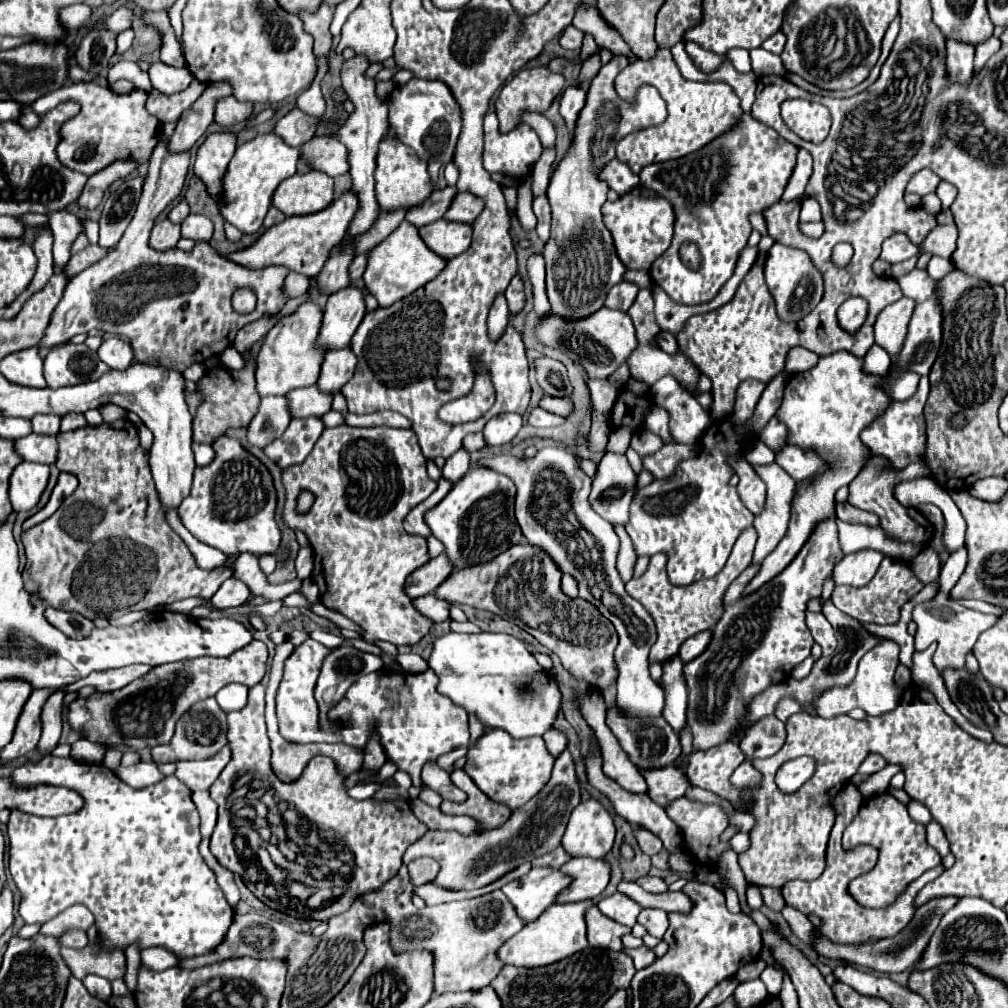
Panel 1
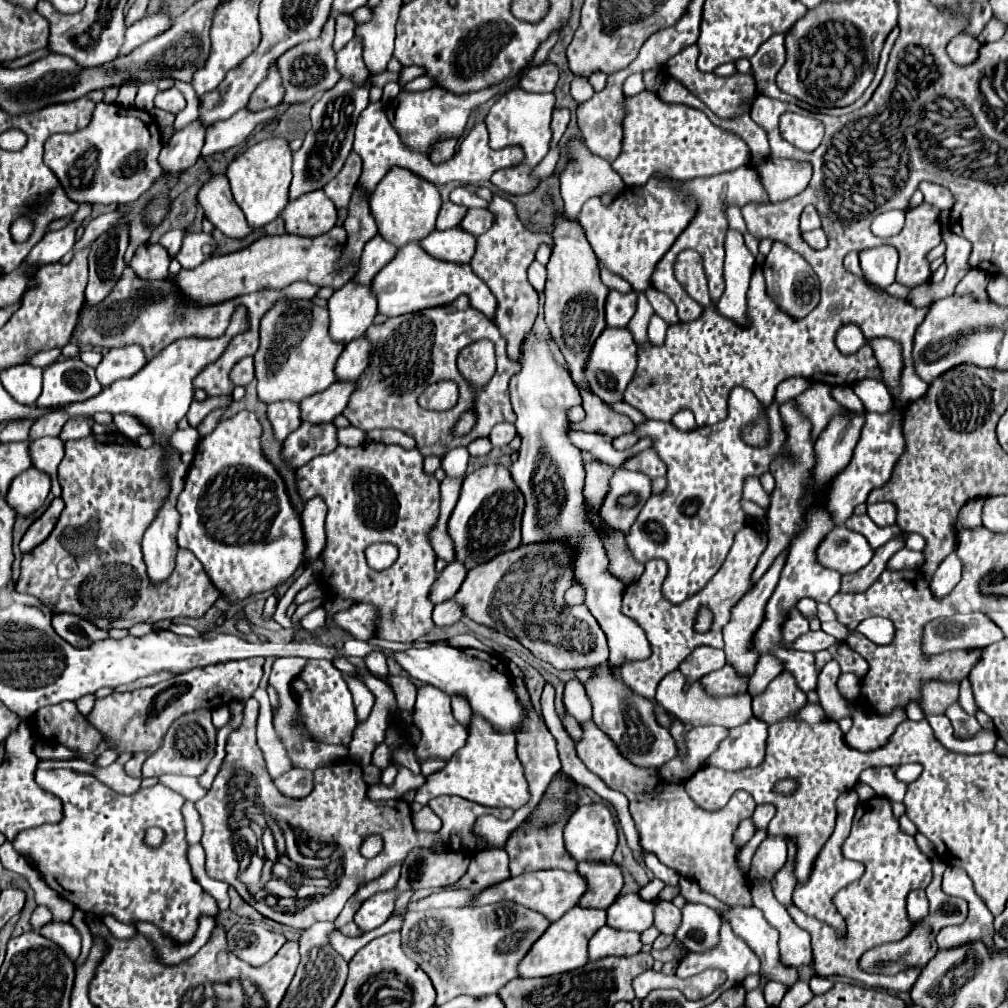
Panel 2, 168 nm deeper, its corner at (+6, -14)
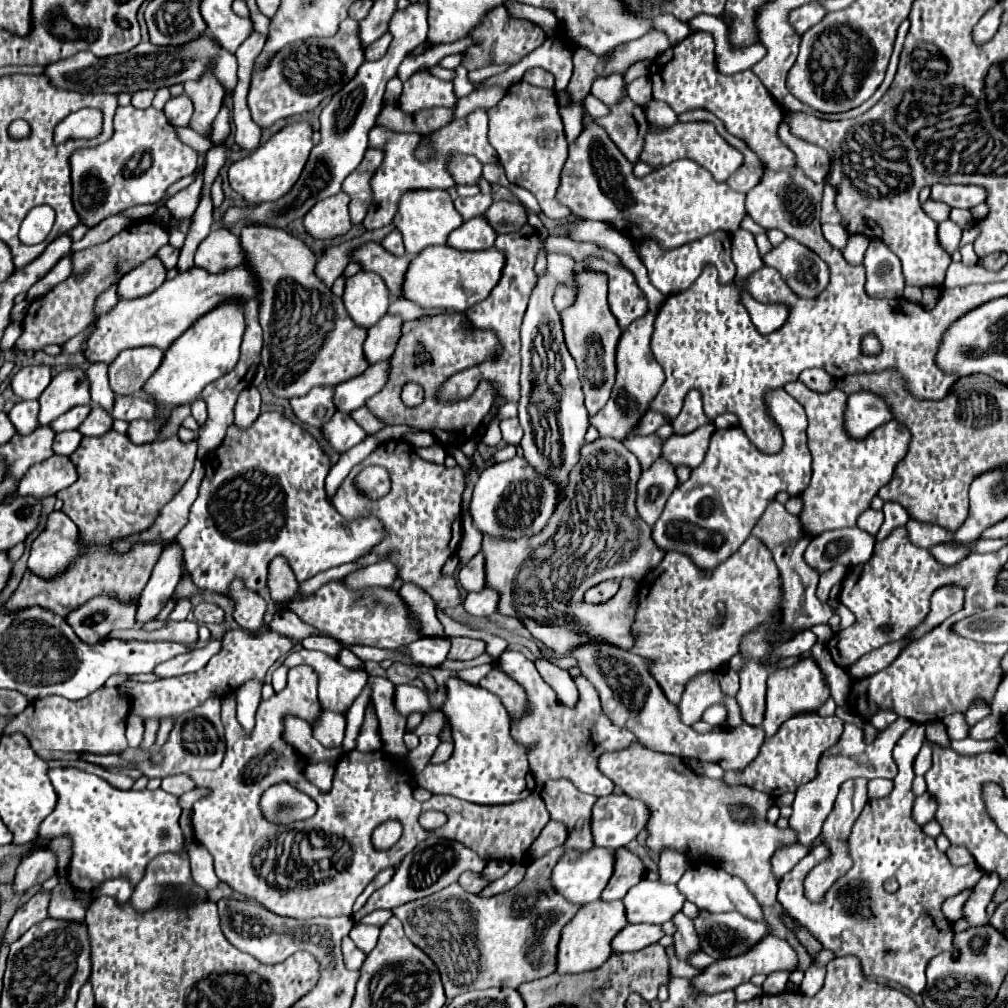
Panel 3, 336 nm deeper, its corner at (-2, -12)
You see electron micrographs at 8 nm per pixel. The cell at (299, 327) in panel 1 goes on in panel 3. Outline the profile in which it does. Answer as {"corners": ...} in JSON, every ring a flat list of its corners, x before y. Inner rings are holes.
{"corners":[[244,226,242,228,242,250,244,260,258,284,260,302,260,326,264,330,262,364,266,368,266,382,272,394,280,398,304,396,312,386,336,386,346,382,368,368,362,344,366,340,366,328,358,326,348,318,342,298,334,296,332,290,316,276,316,254,288,230,270,230,268,226]]}

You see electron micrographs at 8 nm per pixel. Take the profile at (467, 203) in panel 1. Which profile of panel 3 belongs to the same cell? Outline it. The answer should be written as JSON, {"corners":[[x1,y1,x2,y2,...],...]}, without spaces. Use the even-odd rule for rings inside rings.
{"corners":[[494,202,484,214,498,234,518,232,528,222,528,212,520,202]]}

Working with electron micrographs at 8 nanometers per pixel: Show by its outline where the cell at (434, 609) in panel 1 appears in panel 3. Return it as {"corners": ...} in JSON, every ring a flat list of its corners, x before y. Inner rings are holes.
{"corners":[[484,588,480,592,468,594,468,598,464,600,464,608,468,614,474,616,490,616,498,610,498,602,500,594,494,588]]}

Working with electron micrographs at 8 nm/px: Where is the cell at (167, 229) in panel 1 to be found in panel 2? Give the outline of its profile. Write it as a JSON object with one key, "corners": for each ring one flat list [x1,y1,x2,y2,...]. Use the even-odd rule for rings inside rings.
{"corners":[[144,242,138,246,136,254,130,260,130,266,140,278,154,280,154,278,168,278,168,264,170,264,170,254,164,250,160,244]]}

